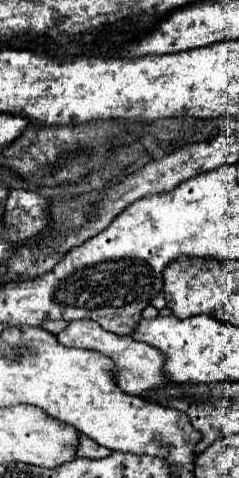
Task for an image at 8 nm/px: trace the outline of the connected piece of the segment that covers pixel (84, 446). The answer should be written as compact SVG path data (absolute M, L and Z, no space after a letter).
M78 434L78 448L76 448L76 456L86 456L86 458L104 458L110 454L108 448L98 446L94 440L90 440L84 434Z

